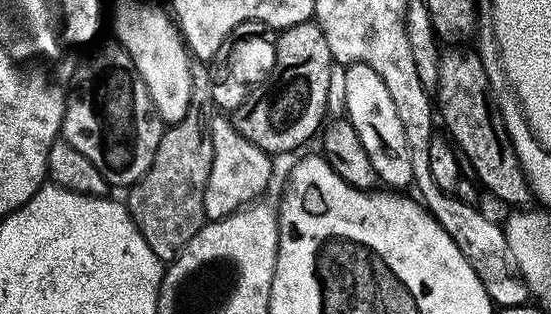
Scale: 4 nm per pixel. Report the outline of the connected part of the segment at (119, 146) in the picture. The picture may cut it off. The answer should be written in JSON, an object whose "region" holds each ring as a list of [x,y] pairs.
{"region":[[[118,44],[107,46],[95,58],[95,71],[91,79],[83,86],[83,91],[68,105],[67,115],[63,118],[62,141],[73,144],[81,156],[93,160],[97,172],[105,176],[105,180],[112,187],[124,186],[130,188],[136,186],[149,172],[153,164],[153,156],[157,156],[157,148],[161,148],[165,123],[155,111],[153,100],[149,96],[149,88],[145,80],[135,67],[135,61],[129,56],[129,52]]]}

